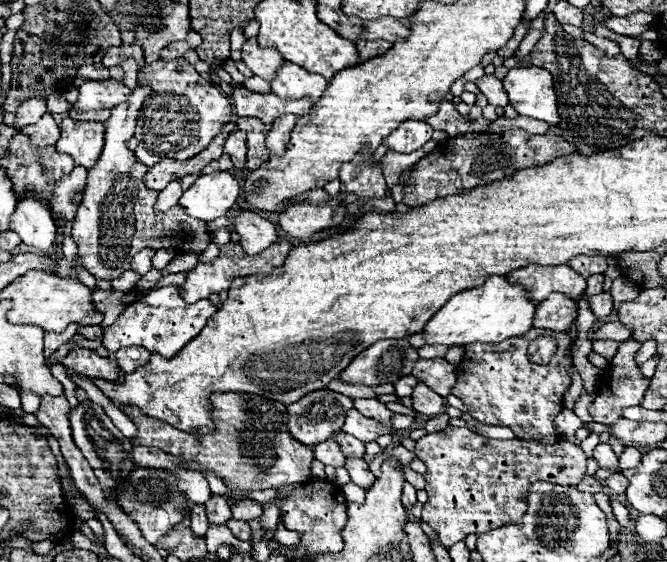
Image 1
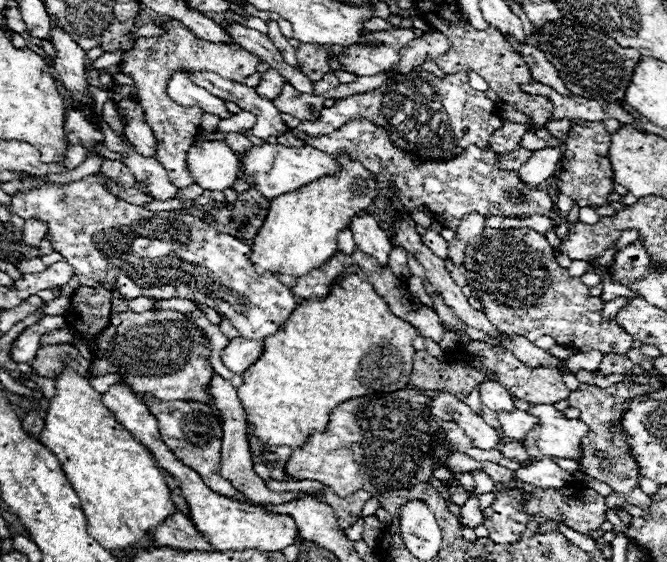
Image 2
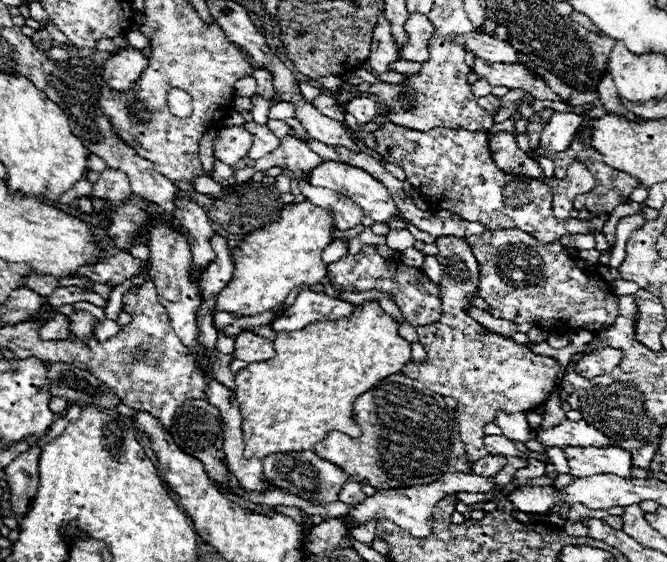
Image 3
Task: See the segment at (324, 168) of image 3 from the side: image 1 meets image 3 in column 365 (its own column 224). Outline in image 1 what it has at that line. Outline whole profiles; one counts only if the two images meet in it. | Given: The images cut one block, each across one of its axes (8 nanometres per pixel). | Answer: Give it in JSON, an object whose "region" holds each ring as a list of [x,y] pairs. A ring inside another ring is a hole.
{"region":[[[232,172],[202,174],[180,198],[180,206],[198,220],[210,222],[224,216],[238,200],[240,182]]]}

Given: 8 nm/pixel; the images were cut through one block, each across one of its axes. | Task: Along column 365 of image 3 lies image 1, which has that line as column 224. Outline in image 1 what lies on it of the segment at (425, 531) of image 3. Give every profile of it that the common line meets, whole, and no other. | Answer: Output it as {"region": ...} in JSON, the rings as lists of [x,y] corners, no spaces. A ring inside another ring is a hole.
{"region":[[[214,494],[204,506],[206,506],[206,516],[210,524],[226,524],[232,518],[230,504],[218,494]]]}

